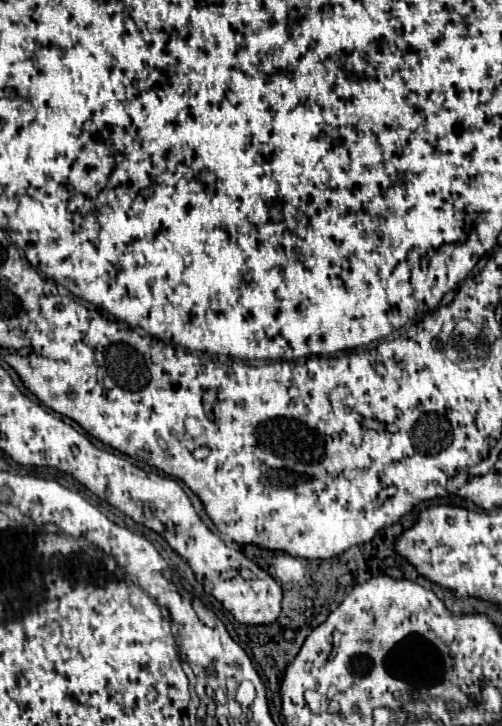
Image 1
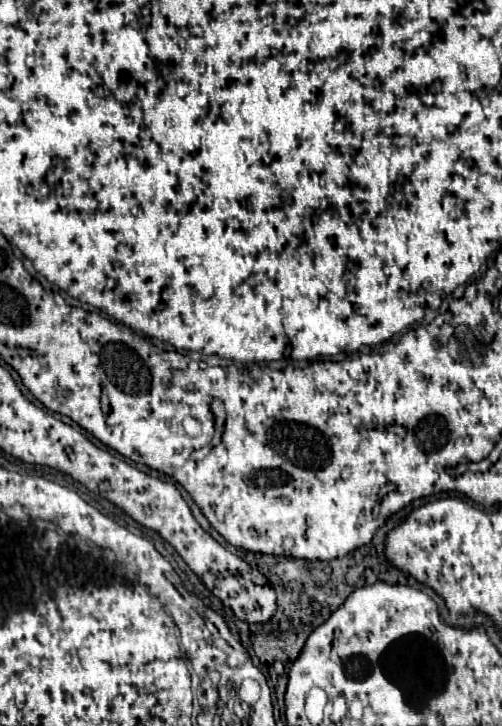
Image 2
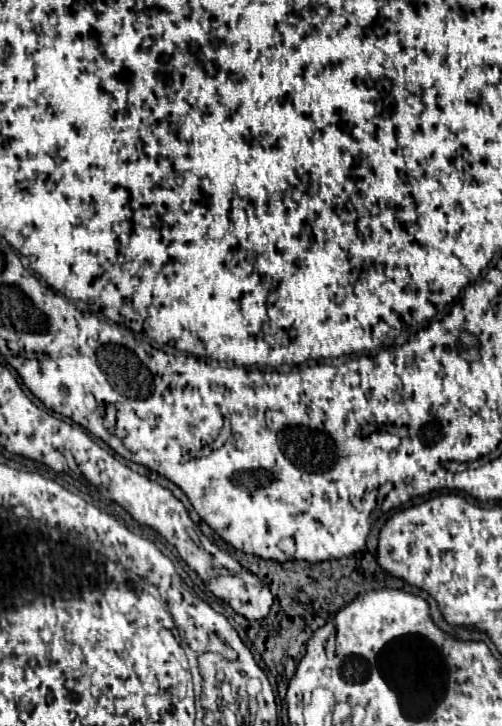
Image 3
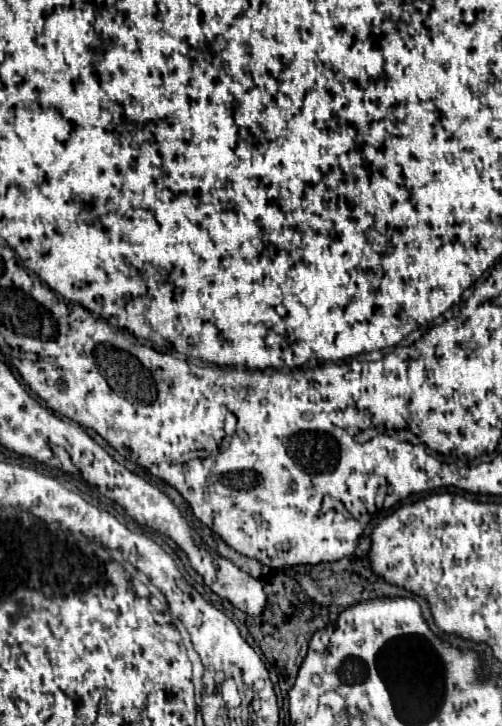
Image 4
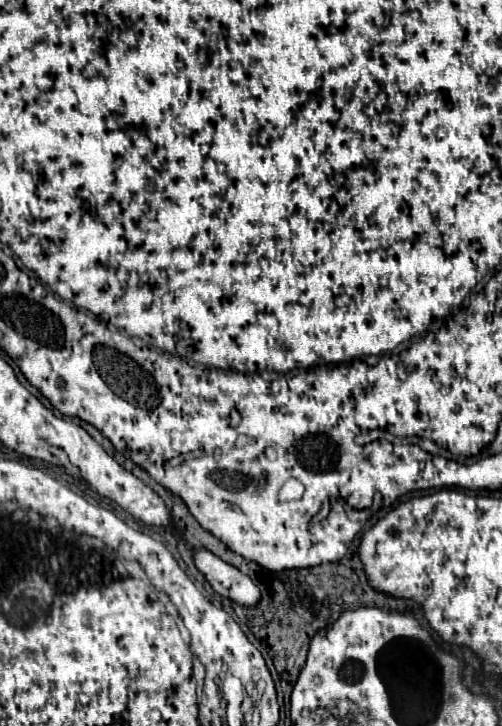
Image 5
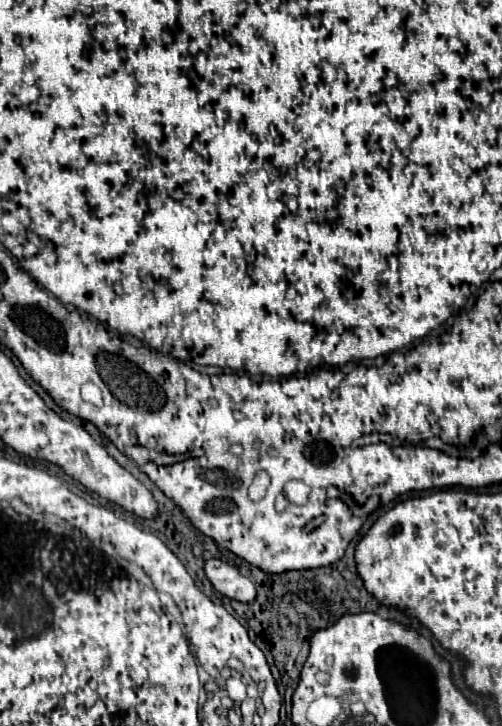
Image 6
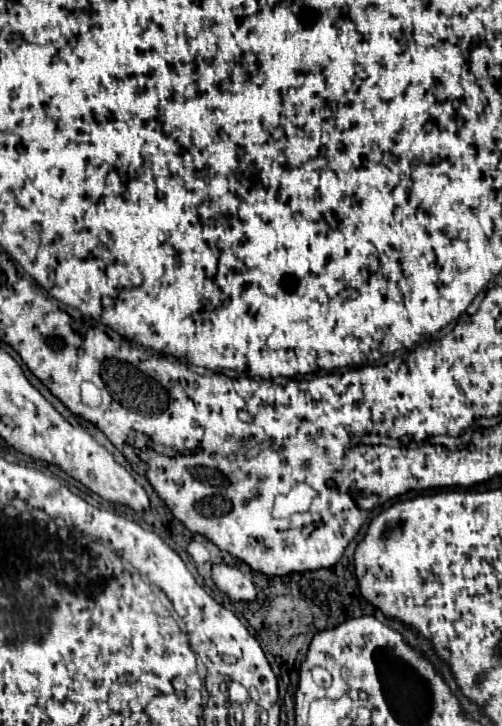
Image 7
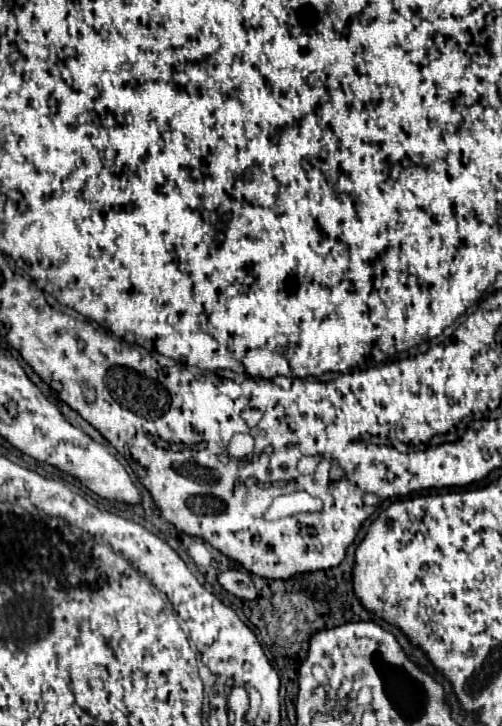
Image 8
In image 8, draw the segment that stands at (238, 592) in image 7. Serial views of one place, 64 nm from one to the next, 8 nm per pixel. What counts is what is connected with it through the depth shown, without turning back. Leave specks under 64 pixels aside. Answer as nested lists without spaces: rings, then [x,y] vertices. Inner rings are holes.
[[[224,570],[218,574],[218,582],[224,590],[228,590],[230,594],[234,594],[238,598],[246,598],[246,600],[256,598],[256,588],[254,588],[254,584],[246,572]]]

